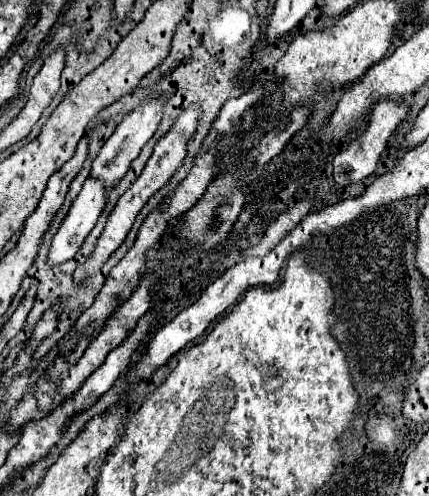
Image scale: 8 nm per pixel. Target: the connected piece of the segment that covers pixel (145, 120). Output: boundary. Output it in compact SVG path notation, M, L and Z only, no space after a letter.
M152 97L152 99L144 101L144 103L140 103L132 113L128 113L124 117L124 121L116 127L114 135L104 143L98 157L94 159L92 169L90 169L92 179L100 179L104 183L104 187L114 187L128 173L130 163L140 155L140 149L146 145L146 141L156 133L162 111L164 111L164 103L166 103L164 99Z

